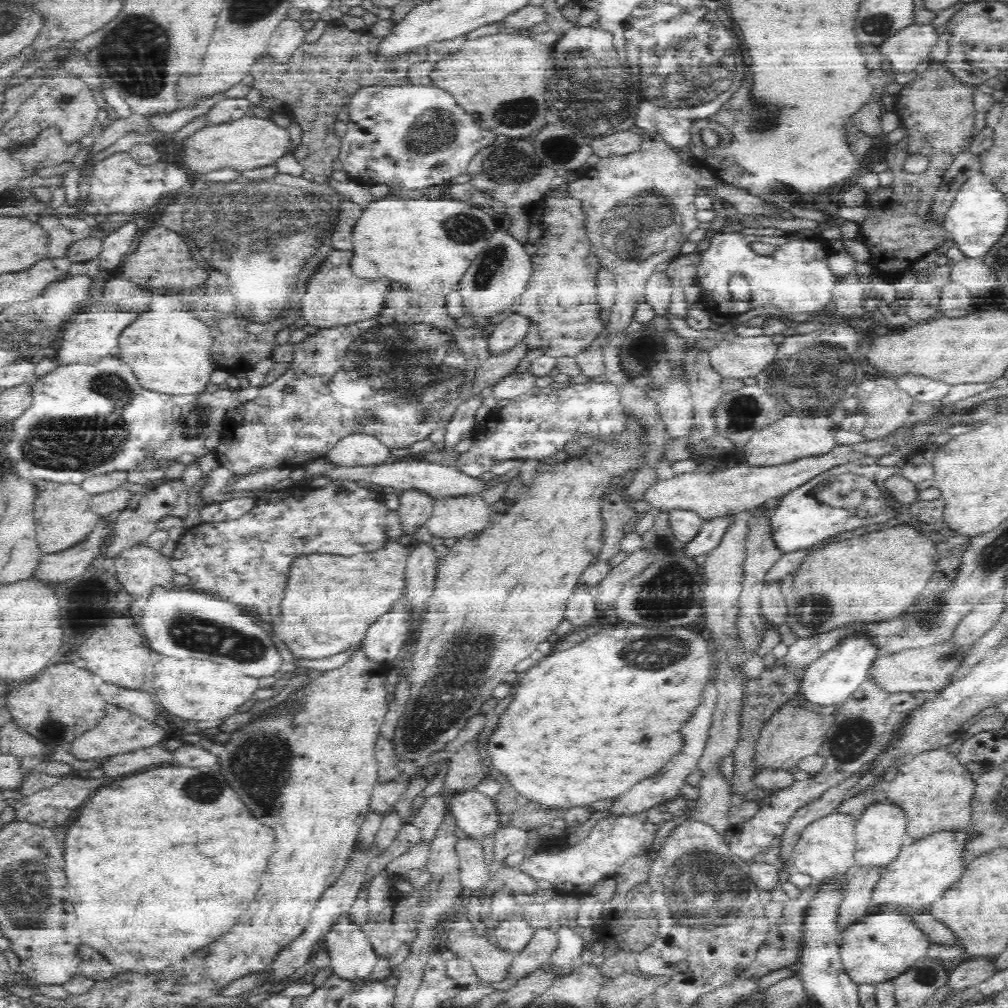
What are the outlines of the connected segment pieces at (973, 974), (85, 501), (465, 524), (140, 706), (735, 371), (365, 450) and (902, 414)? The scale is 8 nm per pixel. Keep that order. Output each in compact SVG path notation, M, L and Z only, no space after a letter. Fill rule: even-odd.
M966 955L962 962L948 972L948 984L956 989L963 989L981 983L998 972L996 956Z
M35 478L32 484L36 490L33 515L36 519L36 534L42 552L53 553L80 542L85 532L100 518L96 513L90 512L89 497L92 494L85 490L81 484L56 482L43 478Z
M480 494L444 495L433 499L433 509L425 530L438 541L468 531L479 531L488 524L491 511Z
M102 682L98 686L98 690L100 690L100 694L104 696L106 702L130 710L133 714L139 715L141 718L154 720L154 716L158 714L156 702L154 702L152 694L148 694L144 690L124 688L124 686L116 686L112 682Z
M734 336L712 348L710 362L723 377L743 379L771 366L777 350L772 336Z
M354 433L338 440L324 456L336 465L365 465L383 463L390 451L369 434Z
M876 378L876 388L868 396L861 398L859 409L866 415L866 428L862 434L870 440L877 440L886 437L892 431L905 425L905 420L911 413L911 406L914 402L911 396L908 396L896 379Z

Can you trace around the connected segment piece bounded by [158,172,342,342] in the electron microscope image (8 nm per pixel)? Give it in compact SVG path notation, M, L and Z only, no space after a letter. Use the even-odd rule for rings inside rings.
M277 172L274 176L263 178L259 181L246 181L241 177L237 177L234 180L228 180L226 182L206 182L206 184L196 182L196 184L187 184L182 192L180 191L180 196L178 196L174 204L168 204L168 206L166 206L166 210L164 210L164 214L162 214L162 220L158 220L158 224L164 224L164 226L168 226L171 230L184 236L186 244L192 256L194 256L194 260L196 260L202 268L206 268L206 270L222 270L222 272L228 274L230 278L242 276L242 278L238 278L240 282L236 282L236 286L238 286L238 288L236 288L238 308L246 308L246 312L250 312L250 318L246 318L246 320L238 318L240 324L232 324L232 332L230 332L230 334L232 334L234 338L236 338L238 332L240 332L240 336L246 336L246 334L250 336L250 326L248 326L248 322L250 322L250 324L258 322L258 324L264 324L264 326L266 326L266 330L268 330L268 340L272 342L272 340L276 340L276 335L280 334L280 330L284 330L284 328L288 327L291 323L299 324L301 295L305 293L307 280L309 279L308 274L312 272L312 268L316 268L316 266L328 256L328 252L333 248L329 240L331 239L333 226L336 223L338 203L342 196L326 182L315 183L310 179L310 176L287 174L284 172Z

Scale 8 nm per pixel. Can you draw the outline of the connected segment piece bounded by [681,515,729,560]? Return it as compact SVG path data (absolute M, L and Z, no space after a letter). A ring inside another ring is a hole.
M729 515L704 521L698 534L688 542L683 543L681 556L693 560L696 556L707 555L713 548L716 548L728 519Z

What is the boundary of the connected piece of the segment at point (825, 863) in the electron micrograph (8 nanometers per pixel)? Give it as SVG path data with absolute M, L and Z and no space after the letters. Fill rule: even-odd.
M838 811L810 822L801 831L796 841L793 850L794 858L792 858L793 866L816 880L822 880L824 877L852 868L857 848L856 822L857 816Z

